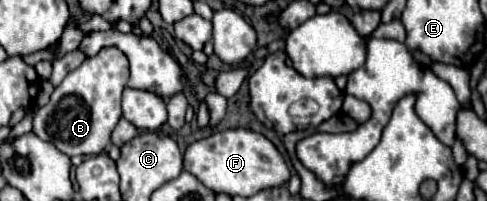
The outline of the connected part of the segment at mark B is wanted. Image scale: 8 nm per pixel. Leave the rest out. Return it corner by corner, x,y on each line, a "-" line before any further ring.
118,48
100,50
94,58
72,70
60,86
56,86
50,102
36,110
34,132
52,142
60,152
72,156
92,156
108,148
112,130
122,118
122,90
126,88
130,76
130,62

